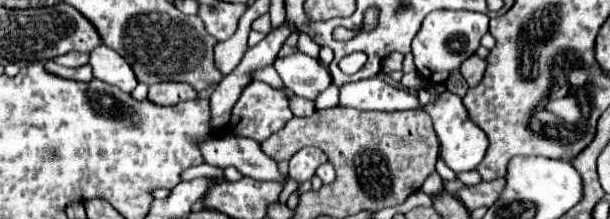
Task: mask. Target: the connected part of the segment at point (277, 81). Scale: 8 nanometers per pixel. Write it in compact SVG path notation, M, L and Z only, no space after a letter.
M268 65L268 67L264 67L264 69L254 71L254 73L252 73L252 79L256 79L256 81L264 81L264 83L274 85L274 87L282 87L282 89L286 91L286 95L288 95L288 97L292 97L292 93L290 93L290 91L284 87L282 79L278 77L278 73L276 73L276 69L274 69L272 65Z

